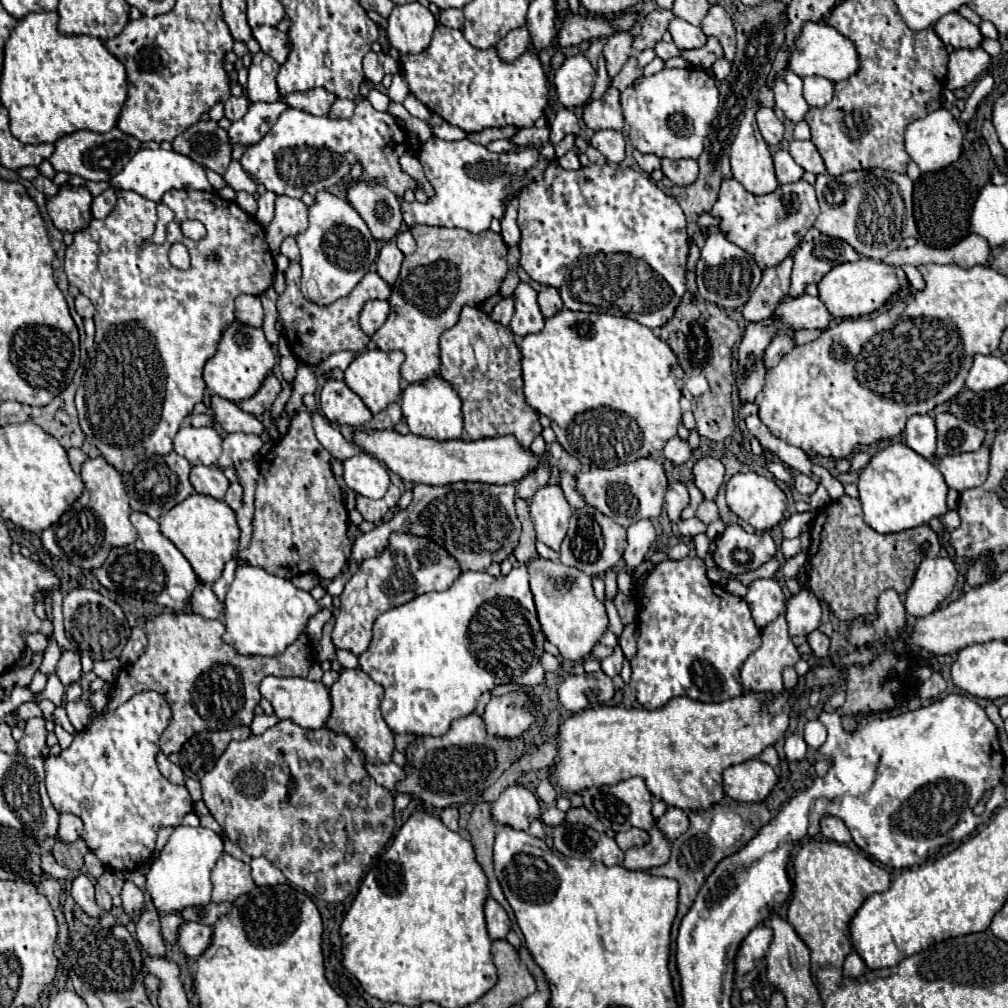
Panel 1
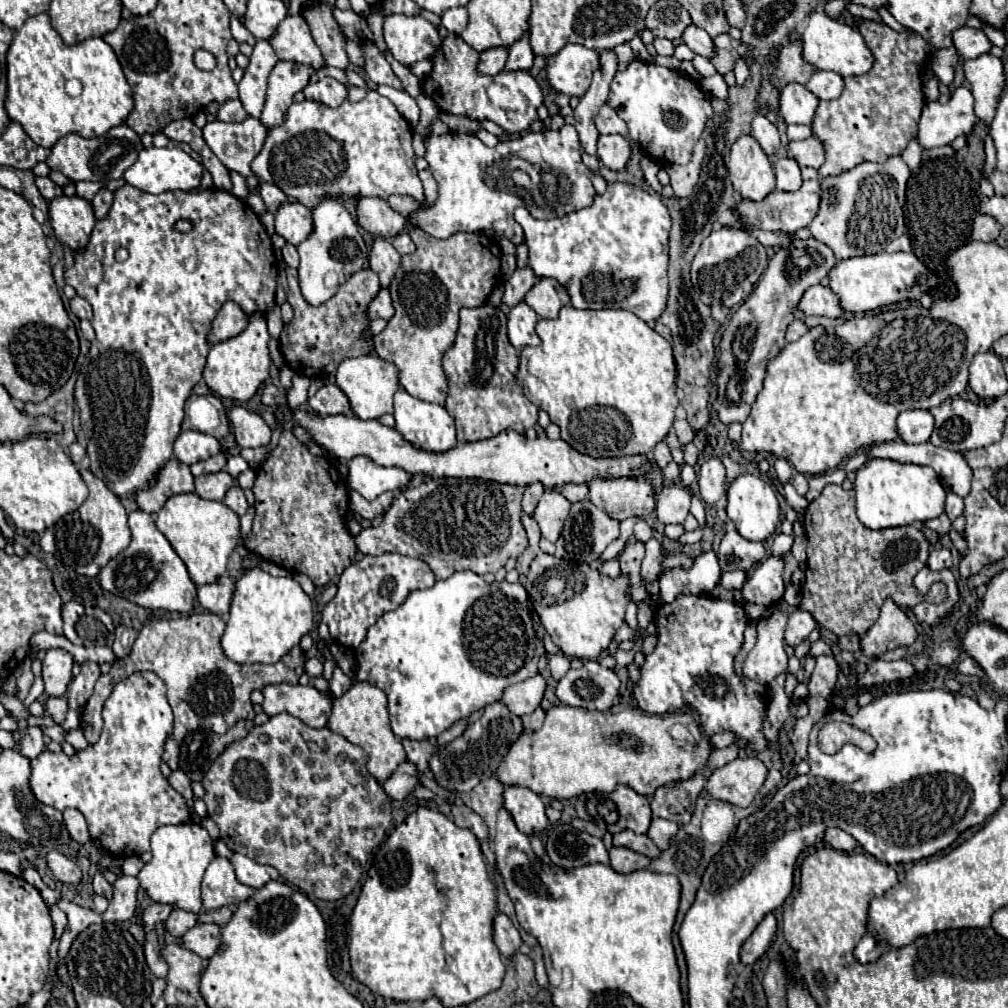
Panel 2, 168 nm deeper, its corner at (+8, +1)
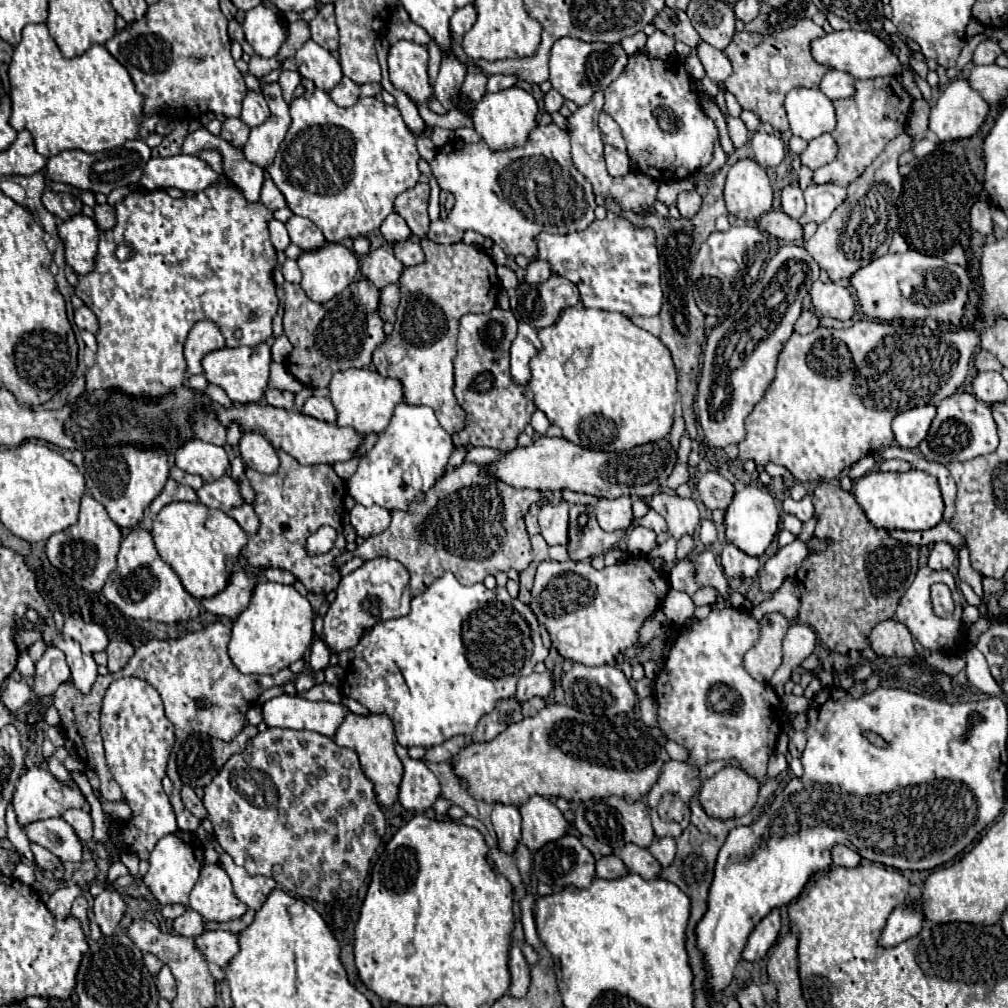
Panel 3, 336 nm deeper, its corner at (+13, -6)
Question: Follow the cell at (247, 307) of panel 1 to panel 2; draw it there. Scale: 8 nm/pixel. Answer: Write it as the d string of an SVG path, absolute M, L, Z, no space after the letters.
M226 302L220 312L216 314L214 322L210 324L210 334L208 334L208 342L210 346L216 342L224 342L228 338L238 336L240 332L244 332L248 326L248 318L242 312L242 308L234 302Z

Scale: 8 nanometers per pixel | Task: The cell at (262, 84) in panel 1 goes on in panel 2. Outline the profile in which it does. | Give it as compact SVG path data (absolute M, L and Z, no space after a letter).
M260 40L254 46L254 52L250 56L250 64L246 68L246 74L242 82L238 84L240 88L240 102L246 108L246 112L252 118L260 118L264 100L266 100L266 84L268 84L268 74L278 62L278 56L274 54L274 48L270 42Z

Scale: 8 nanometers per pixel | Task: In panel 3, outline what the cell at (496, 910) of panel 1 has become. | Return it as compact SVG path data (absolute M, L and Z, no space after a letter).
M515 941L511 943L511 949L509 949L509 973L511 973L509 995L523 997L529 987L529 965Z

